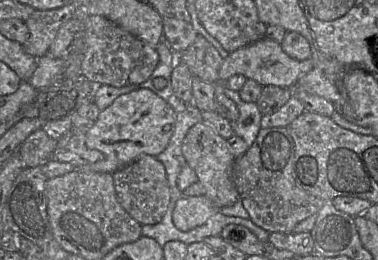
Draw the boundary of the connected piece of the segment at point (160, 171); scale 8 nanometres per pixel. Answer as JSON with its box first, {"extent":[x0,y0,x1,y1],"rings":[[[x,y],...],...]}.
{"extent":[113,155,171,225],"rings":[[[142,155],[113,173],[118,201],[141,225],[159,223],[171,200],[171,189],[165,166],[153,155]]]}

